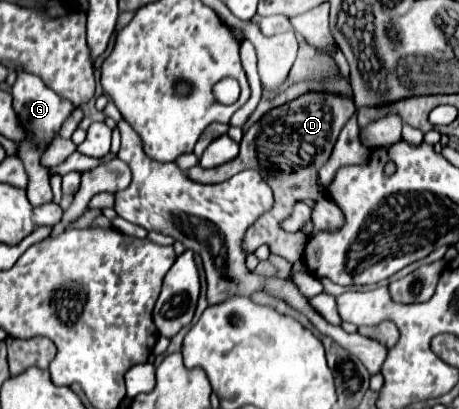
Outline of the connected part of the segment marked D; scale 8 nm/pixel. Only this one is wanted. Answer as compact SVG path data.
M313 91L313 93L305 93L281 107L275 107L271 111L267 111L257 123L253 123L245 133L243 133L243 139L239 143L239 155L233 159L233 161L227 161L225 165L219 165L219 167L213 167L213 169L201 169L199 165L189 169L187 171L187 177L197 181L197 183L221 183L229 177L233 177L235 173L239 171L245 171L245 169L257 169L263 179L269 183L269 187L273 189L273 195L275 195L275 203L273 207L263 213L245 233L245 241L241 243L241 247L245 249L245 253L251 253L255 251L257 247L261 245L267 245L269 251L273 255L279 255L283 259L287 259L289 263L295 263L297 259L301 259L301 253L303 253L303 245L305 245L305 235L295 235L295 233L285 233L279 229L279 221L289 217L291 215L291 209L297 201L303 201L303 199L319 199L319 193L321 193L321 185L319 185L319 167L329 159L331 155L331 149L339 137L339 131L341 127L347 123L347 119L357 111L357 117L359 117L359 127L365 127L367 123L371 123L377 115L385 115L383 113L371 113L367 107L361 107L357 109L353 99L349 95L335 95L335 93L323 93L323 91Z

